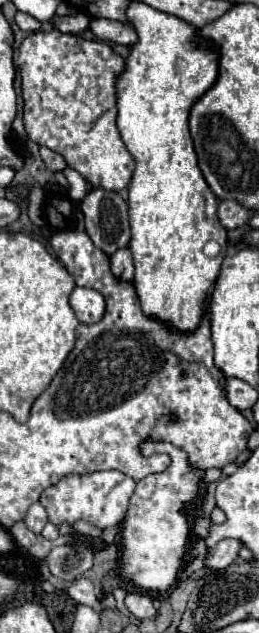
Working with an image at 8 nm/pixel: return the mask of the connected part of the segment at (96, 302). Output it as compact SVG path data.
M75 287L69 295L69 305L81 323L97 323L105 313L105 297L89 287Z

